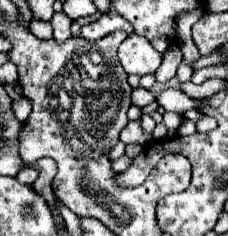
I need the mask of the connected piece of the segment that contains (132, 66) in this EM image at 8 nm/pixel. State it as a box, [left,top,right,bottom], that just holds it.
[119,33,161,75]

